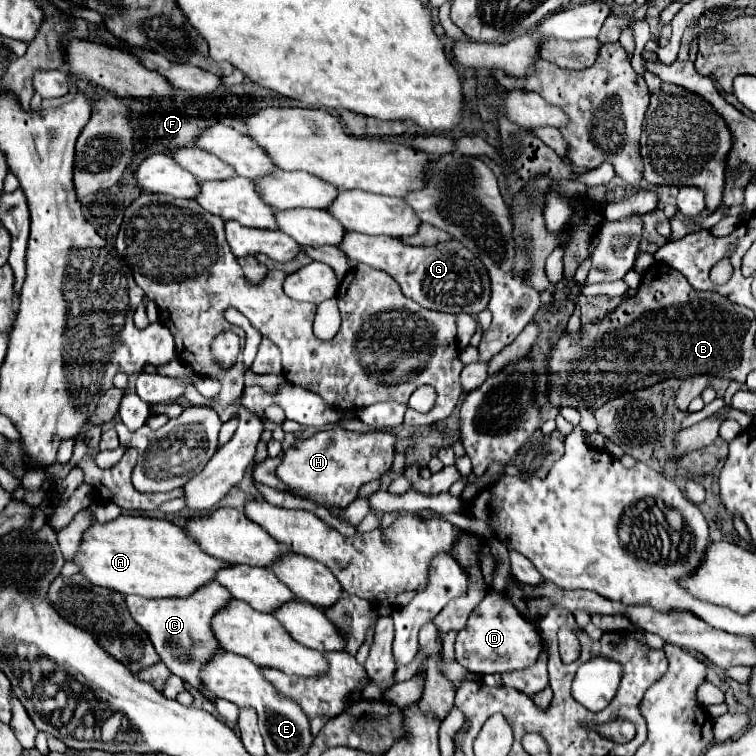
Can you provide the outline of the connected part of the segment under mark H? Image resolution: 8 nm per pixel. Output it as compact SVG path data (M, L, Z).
M333 425L327 431L319 431L313 437L295 443L287 449L281 465L277 467L277 477L287 483L289 491L307 495L321 505L345 507L355 497L363 483L379 479L391 469L395 457L397 433L393 431L349 431L341 425Z

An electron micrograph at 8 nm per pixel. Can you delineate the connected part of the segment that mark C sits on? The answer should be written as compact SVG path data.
M211 581L187 597L145 599L139 595L127 595L125 605L131 617L135 619L135 623L141 625L145 633L149 633L149 639L155 645L167 669L173 675L187 681L191 687L199 689L207 699L215 701L215 695L209 695L209 691L199 683L199 667L203 665L203 659L211 655L211 651L219 649L219 643L215 643L211 631L211 615L215 615L215 611L219 611L229 599L231 593L225 587L221 587L217 581Z

